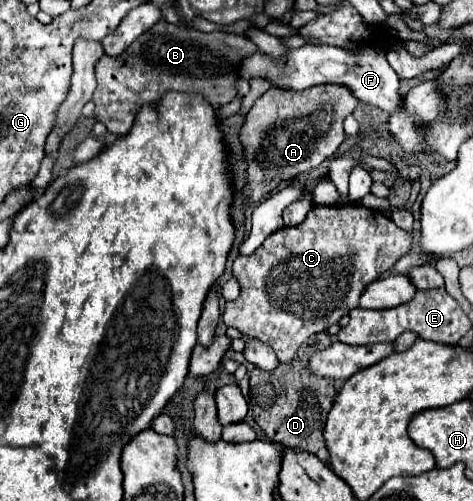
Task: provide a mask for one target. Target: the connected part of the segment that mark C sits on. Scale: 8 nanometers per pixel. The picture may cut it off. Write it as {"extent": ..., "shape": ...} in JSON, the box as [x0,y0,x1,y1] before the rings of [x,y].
{"extent":[223,205,411,363],"shape":[[[315,205],[301,225],[283,227],[271,233],[253,255],[239,255],[233,261],[233,277],[241,285],[241,295],[225,305],[223,323],[269,345],[281,363],[289,363],[307,337],[327,331],[331,325],[339,323],[343,315],[357,307],[363,289],[409,253],[411,243],[411,235],[399,229],[381,211],[359,205]]]}

